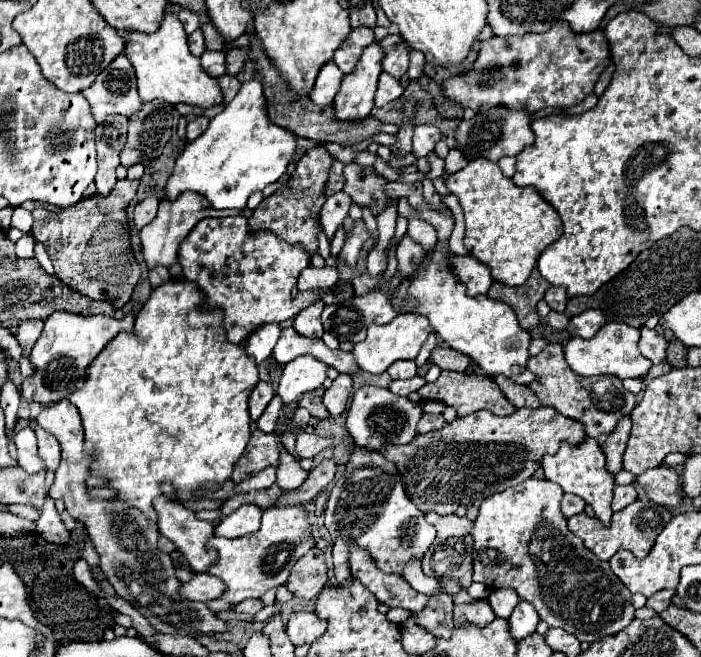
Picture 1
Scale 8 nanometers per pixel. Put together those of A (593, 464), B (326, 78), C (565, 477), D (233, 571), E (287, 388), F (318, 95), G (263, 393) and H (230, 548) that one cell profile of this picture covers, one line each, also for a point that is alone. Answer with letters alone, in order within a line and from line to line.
A C
B F
D H
E
G

